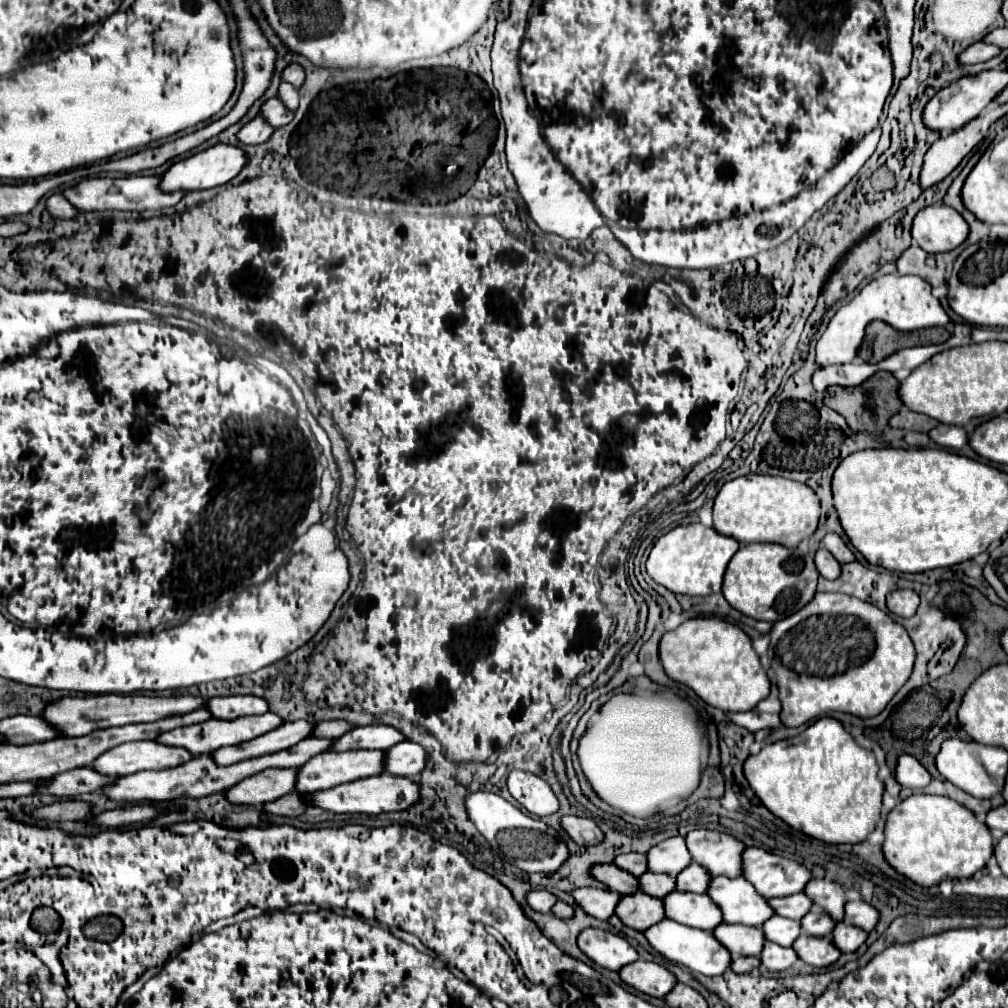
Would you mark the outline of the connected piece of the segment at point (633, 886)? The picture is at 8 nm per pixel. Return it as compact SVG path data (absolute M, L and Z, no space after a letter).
M609 863L609 865L593 865L589 871L591 871L591 877L605 883L611 891L617 891L619 895L637 891L637 877L631 877L627 871L619 869L613 863Z

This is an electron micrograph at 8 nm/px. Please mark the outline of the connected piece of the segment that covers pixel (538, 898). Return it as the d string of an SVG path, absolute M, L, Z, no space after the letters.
M539 889L539 895L535 895L535 891L527 893L527 905L533 909L533 911L539 911L539 913L549 913L551 909L551 903L555 903L555 895L551 895L549 891L545 889Z

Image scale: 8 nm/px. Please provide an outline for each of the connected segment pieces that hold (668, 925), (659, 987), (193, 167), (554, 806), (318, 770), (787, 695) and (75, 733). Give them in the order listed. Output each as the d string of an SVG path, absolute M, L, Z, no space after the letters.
M663 919L655 925L651 925L647 931L643 931L645 939L649 941L649 945L661 953L665 959L673 961L673 963L679 963L695 973L701 973L701 975L719 975L719 973L725 973L731 965L731 955L727 953L727 949L723 949L723 945L719 945L719 941L715 941L713 933L711 931L703 931L703 929L693 929L693 927L687 927L687 925L681 925L677 921L671 921L671 919Z
M643 959L623 965L623 969L619 969L619 977L629 987L647 993L651 997L663 997L675 985L673 973L669 973L663 965Z
M213 145L205 151L199 151L187 159L179 159L175 161L163 175L161 175L161 183L159 189L161 191L197 191L197 189L211 189L217 185L223 185L227 181L231 181L247 163L247 157L241 149L231 147L231 145Z
M511 771L507 777L507 789L511 797L521 803L531 815L545 817L559 809L559 801L551 787L537 775L525 771Z
M345 751L319 753L297 769L295 791L315 793L347 781L357 781L383 771L383 751Z
M817 591L809 605L805 605L791 617L775 621L769 637L771 641L767 657L771 657L771 669L777 677L781 723L785 727L799 727L833 711L851 713L861 719L879 715L893 699L893 695L905 685L915 661L913 641L901 625L897 625L875 605L843 593Z
M83 695L83 697L61 697L49 703L43 711L43 719L55 727L55 731L63 733L63 737L79 737L87 735L95 729L127 725L127 723L149 723L163 717L183 715L187 711L195 711L205 705L205 699L193 695L181 697L145 697L145 695Z

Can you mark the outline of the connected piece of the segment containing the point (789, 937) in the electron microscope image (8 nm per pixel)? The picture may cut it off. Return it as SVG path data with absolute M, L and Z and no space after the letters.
M773 915L771 919L767 919L761 925L761 931L763 931L763 937L767 937L767 941L773 941L781 947L791 947L795 937L799 937L801 933L797 921L791 921L779 915Z

